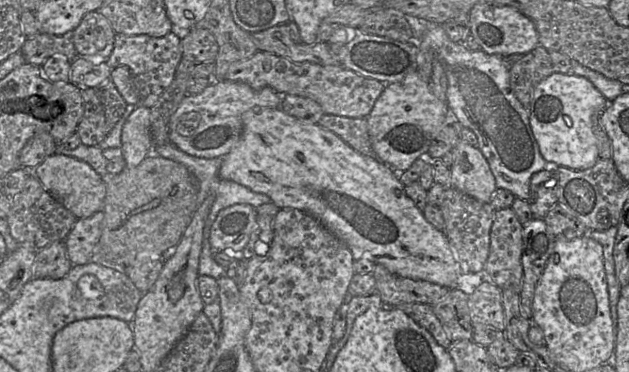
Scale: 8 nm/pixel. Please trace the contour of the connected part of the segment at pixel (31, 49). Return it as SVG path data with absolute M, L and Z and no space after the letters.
M67 32L63 36L38 34L35 37L28 37L21 49L25 63L42 66L53 55L63 55L72 62L79 54L71 33L73 32Z

